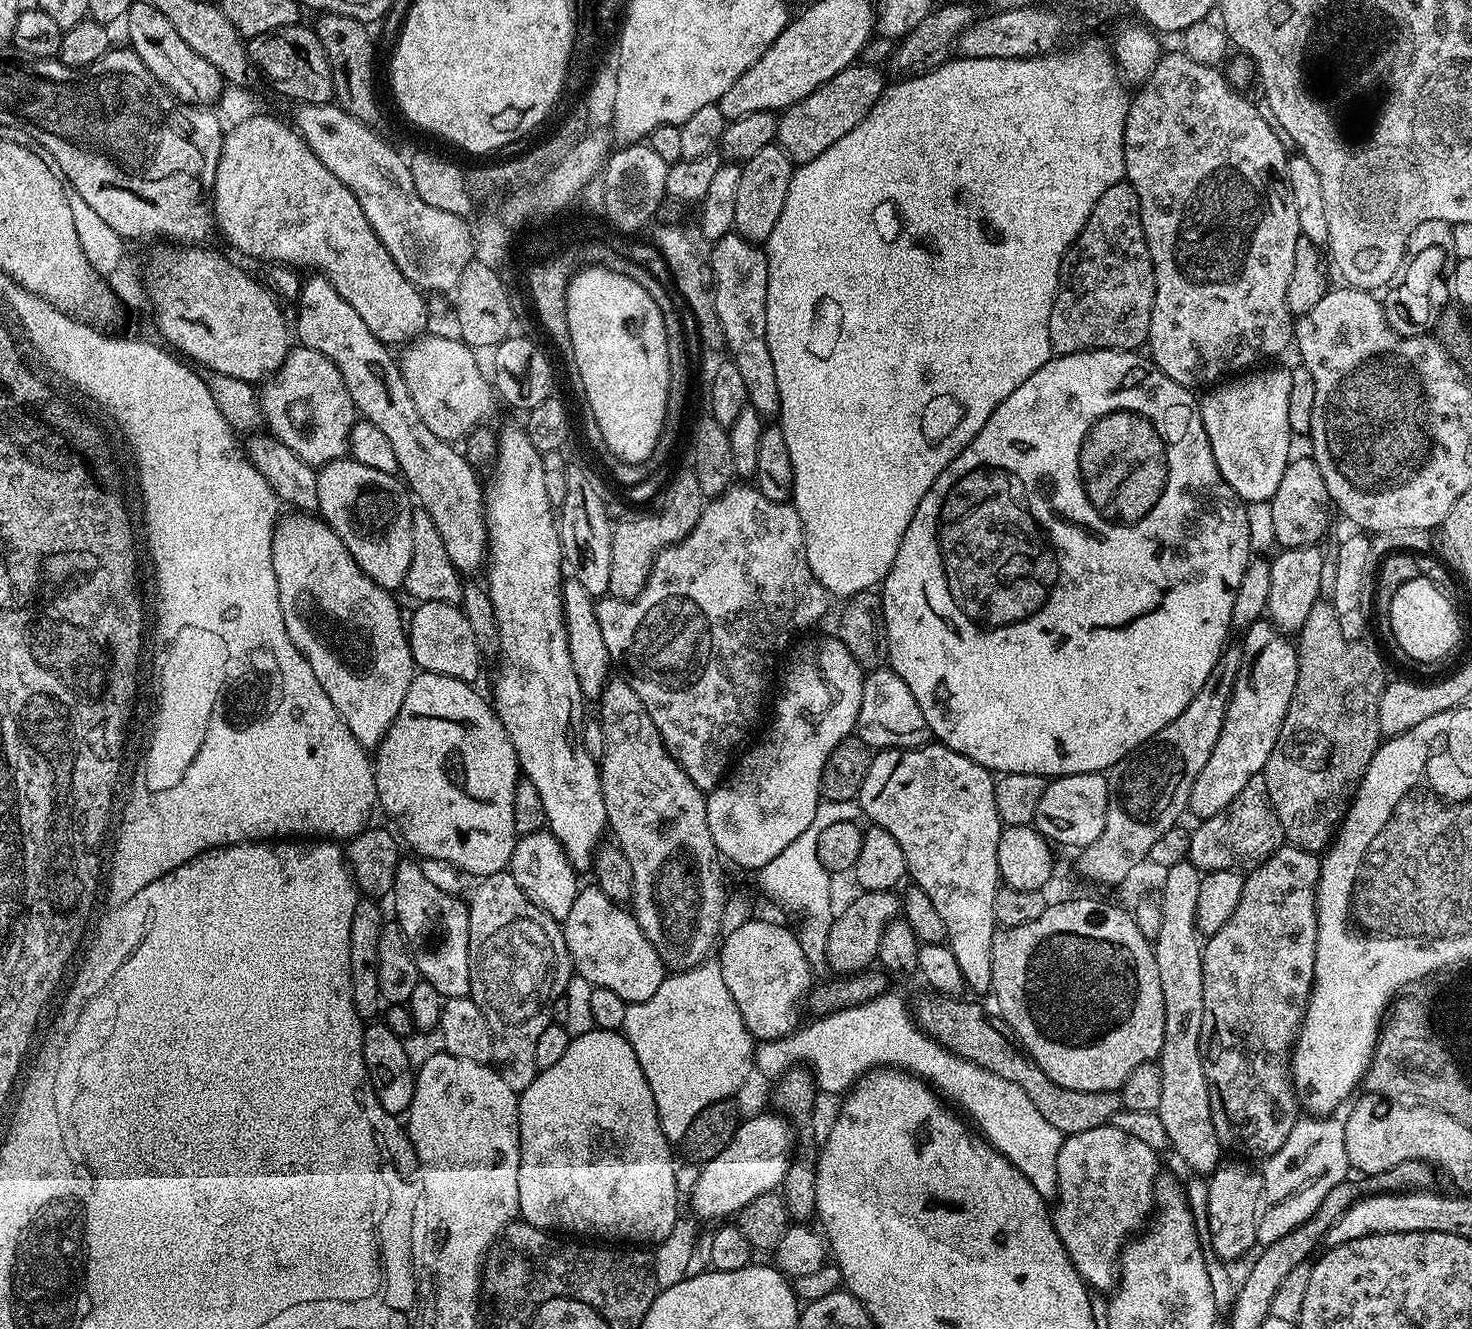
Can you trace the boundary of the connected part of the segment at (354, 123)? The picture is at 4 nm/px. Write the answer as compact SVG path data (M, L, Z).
M329 102L327 104L300 104L297 105L293 127L297 130L297 133L301 136L301 139L307 144L308 149L322 162L322 166L326 166L326 170L330 170L330 174L334 174L334 178L338 178L341 182L353 191L353 194L357 196L358 202L362 206L362 210L366 214L366 218L370 222L370 226L378 234L378 238L384 243L385 249L389 251L394 262L399 266L405 276L409 277L413 284L421 290L427 290L427 288L433 288L436 292L448 292L451 293L456 287L458 278L462 274L462 270L467 266L464 263L464 256L470 256L468 252L460 252L460 244L456 244L456 236L452 236L452 218L454 214L449 214L448 220L444 220L444 216L440 216L440 210L434 206L428 206L426 202L422 202L422 198L416 200L416 196L412 196L412 192L408 192L408 188L412 188L413 184L408 184L408 172L404 172L404 164L400 164L400 160L396 160L395 147L387 144L382 137L375 131L375 127L364 124L358 118L354 118L349 112L344 111L343 107L339 103Z

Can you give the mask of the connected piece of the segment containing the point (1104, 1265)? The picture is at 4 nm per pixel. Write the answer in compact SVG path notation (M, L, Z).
M1109 1126L1065 1135L1064 1145L1058 1154L1058 1194L1054 1201L1056 1209L1053 1207L1050 1215L1058 1238L1064 1243L1072 1264L1089 1289L1111 1289L1115 1285L1118 1279L1116 1239L1120 1236L1120 1228L1141 1227L1140 1211L1147 1200L1149 1203L1150 1189L1158 1175L1156 1160L1157 1153L1146 1146L1145 1142Z

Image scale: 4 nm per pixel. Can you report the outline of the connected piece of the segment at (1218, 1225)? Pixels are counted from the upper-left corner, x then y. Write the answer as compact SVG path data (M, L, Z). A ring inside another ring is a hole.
M1240 1160L1234 1162L1217 1167L1208 1180L1209 1228L1213 1250L1225 1262L1244 1255L1257 1243L1256 1221L1263 1197L1263 1175L1246 1165L1249 1163Z

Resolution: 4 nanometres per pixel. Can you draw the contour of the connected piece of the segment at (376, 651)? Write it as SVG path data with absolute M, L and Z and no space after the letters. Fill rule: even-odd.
M292 510L289 516L284 516L275 521L272 529L272 569L274 578L278 582L278 602L282 606L282 616L286 622L286 630L290 638L301 654L310 662L310 670L314 670L314 678L326 690L326 698L334 702L334 710L348 723L348 728L354 734L354 738L366 750L372 750L384 739L388 728L392 725L392 720L398 714L402 702L406 698L408 688L412 685L414 675L414 665L412 663L412 651L408 645L408 633L406 631L405 617L400 617L400 608L396 605L396 600L389 589L383 588L367 576L360 568L358 562L351 556L350 550L343 544L342 538L335 533L328 523L325 523L319 515L309 514L304 510Z

